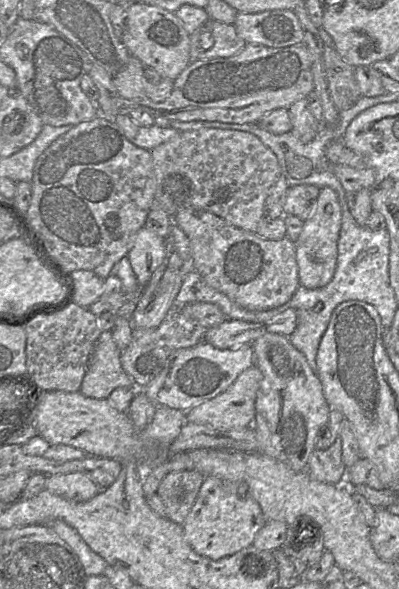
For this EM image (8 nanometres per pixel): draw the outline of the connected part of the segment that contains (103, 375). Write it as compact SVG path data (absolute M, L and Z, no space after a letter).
M101 332L80 386L79 391L84 396L108 399L116 388L135 388L131 377L121 366L120 352L113 340L112 332Z

